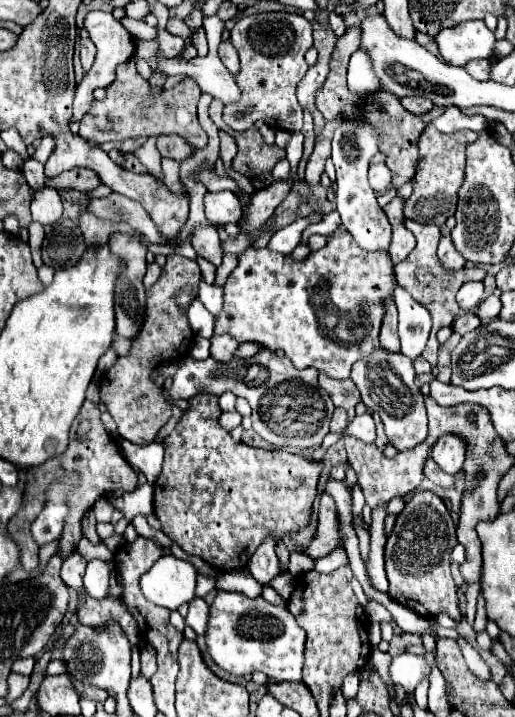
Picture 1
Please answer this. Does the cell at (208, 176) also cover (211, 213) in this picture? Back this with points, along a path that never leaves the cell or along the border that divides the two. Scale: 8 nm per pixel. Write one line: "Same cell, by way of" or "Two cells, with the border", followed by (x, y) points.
Two cells, with the border (207, 192), (218, 192), (225, 190), (233, 191), (239, 197), (241, 203), (241, 212), (243, 214)

